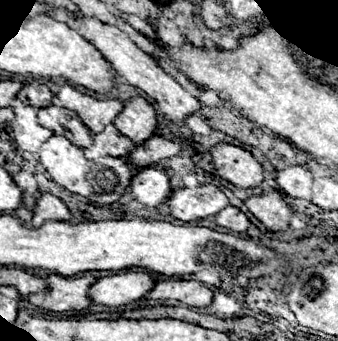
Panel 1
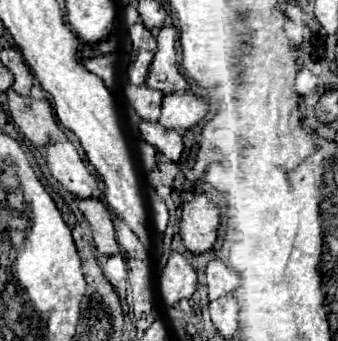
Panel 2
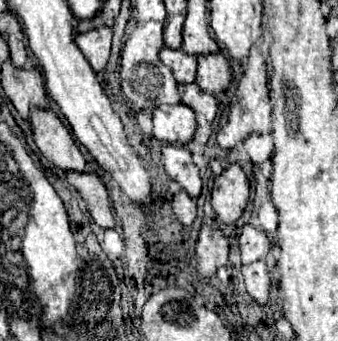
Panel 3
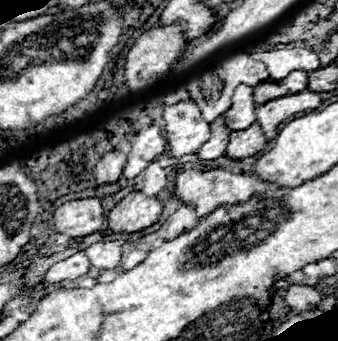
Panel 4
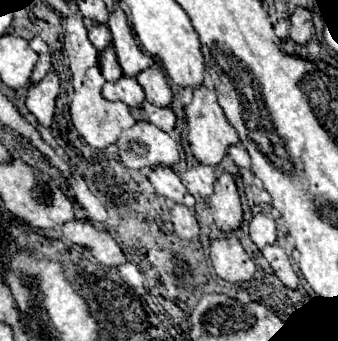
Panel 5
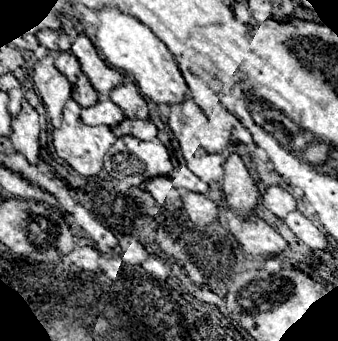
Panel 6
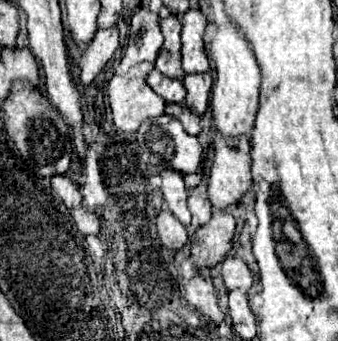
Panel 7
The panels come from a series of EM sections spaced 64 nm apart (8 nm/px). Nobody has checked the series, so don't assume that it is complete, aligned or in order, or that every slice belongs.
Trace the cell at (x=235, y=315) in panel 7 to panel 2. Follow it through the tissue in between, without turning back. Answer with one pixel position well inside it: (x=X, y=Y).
(x=223, y=312)

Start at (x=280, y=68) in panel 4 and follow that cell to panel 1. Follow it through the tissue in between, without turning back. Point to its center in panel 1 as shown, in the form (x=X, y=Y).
(x=29, y=134)

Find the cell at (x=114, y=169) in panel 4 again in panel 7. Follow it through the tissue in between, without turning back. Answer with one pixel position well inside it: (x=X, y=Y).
(x=174, y=236)

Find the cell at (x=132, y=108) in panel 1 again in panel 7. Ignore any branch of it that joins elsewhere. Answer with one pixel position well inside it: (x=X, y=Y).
(x=198, y=88)

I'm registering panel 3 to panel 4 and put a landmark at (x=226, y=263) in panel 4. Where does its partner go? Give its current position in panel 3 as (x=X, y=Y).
(x=310, y=133)

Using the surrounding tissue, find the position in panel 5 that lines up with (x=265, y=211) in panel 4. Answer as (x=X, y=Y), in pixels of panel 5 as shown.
(x=222, y=65)

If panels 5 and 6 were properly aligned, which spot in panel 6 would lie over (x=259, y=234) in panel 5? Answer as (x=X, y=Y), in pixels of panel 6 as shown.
(x=275, y=203)

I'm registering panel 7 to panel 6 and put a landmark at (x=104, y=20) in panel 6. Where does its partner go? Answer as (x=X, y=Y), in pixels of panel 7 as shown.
(x=225, y=14)

